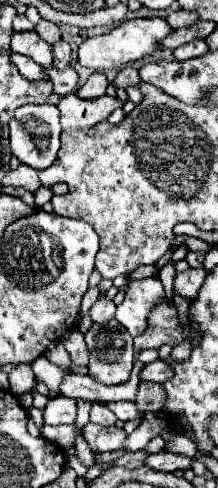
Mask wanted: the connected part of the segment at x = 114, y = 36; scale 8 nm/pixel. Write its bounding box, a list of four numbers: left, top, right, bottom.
[79,18,171,72]

